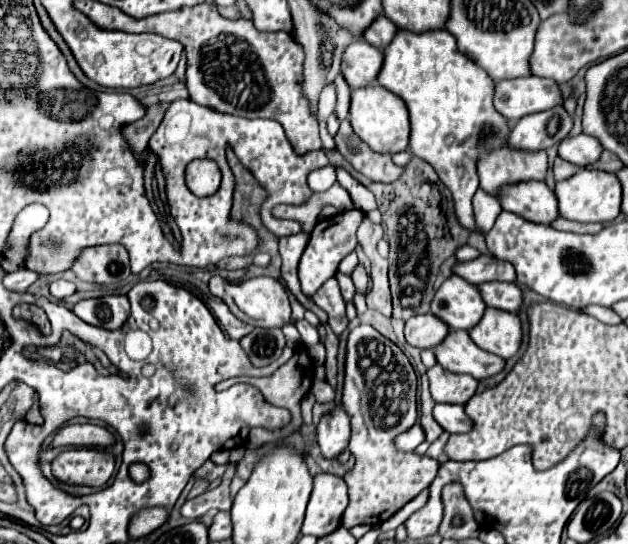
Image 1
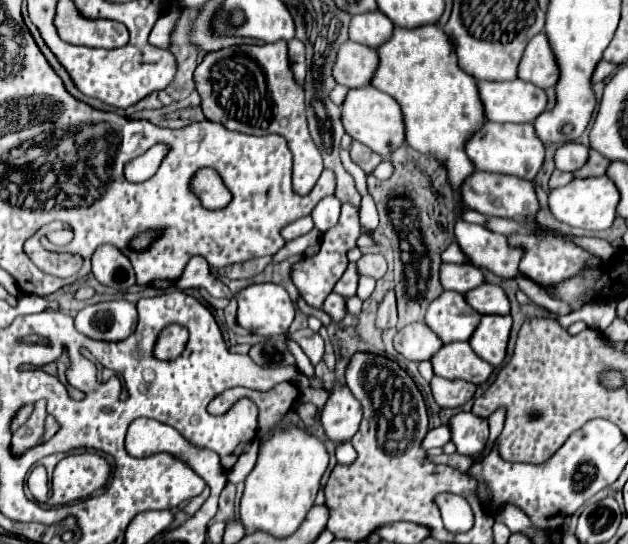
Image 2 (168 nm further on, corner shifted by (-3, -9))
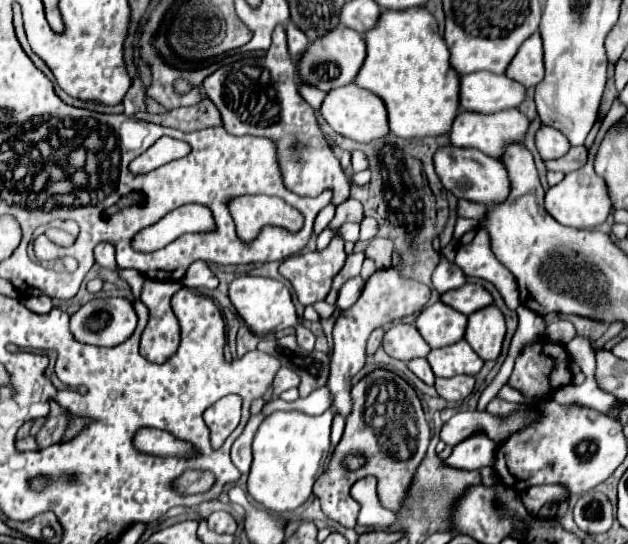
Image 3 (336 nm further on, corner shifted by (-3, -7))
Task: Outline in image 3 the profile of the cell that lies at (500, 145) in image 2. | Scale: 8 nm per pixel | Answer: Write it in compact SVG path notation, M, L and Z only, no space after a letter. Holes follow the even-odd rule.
M504 110L498 114L470 114L470 112L458 112L458 116L454 118L454 124L450 128L450 142L454 146L472 146L482 150L484 154L492 156L492 158L502 158L502 148L506 142L522 142L526 128L528 128L530 120L514 110Z

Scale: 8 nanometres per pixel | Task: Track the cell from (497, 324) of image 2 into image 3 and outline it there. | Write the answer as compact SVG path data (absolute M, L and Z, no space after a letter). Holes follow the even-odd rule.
M490 304L468 316L464 340L482 360L496 360L506 334L502 312Z

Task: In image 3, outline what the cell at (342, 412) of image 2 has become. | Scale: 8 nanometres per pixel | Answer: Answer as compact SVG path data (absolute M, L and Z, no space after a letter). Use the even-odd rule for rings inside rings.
M384 268L384 270L376 270L370 280L364 284L364 290L360 294L360 298L356 300L354 306L350 306L348 310L342 310L336 324L334 324L334 354L332 354L332 364L330 364L330 380L328 380L328 388L332 392L332 410L336 414L348 416L352 410L352 400L350 400L350 388L352 388L352 378L354 374L358 374L366 362L366 340L368 336L378 328L384 326L392 320L410 316L420 312L426 302L430 300L430 288L402 278L398 270L394 268Z

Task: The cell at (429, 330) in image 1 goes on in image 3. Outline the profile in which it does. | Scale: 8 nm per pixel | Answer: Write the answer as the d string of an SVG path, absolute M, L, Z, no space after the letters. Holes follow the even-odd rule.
M394 324L384 332L382 346L388 356L410 362L414 358L426 358L430 346L420 338L414 324Z

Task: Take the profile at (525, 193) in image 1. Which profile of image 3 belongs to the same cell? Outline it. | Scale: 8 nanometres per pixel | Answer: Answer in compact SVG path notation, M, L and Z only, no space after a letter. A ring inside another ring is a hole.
M450 144L442 146L434 152L434 168L436 168L436 174L442 182L442 186L448 192L452 192L456 198L464 198L470 202L480 202L484 206L490 206L490 204L506 200L506 196L510 192L508 174L506 174L506 168L502 166L502 162L496 158L490 158L474 148L456 148Z

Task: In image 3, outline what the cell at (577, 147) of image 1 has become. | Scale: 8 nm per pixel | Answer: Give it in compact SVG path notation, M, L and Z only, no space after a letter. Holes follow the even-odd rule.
M542 124L536 132L536 148L538 148L542 160L554 160L554 158L564 156L568 152L570 144L558 130Z

